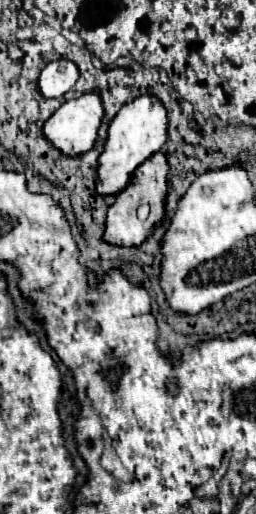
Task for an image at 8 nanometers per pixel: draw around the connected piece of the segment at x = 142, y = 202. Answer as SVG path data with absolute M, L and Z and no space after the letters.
M160 152L154 154L148 162L144 162L142 166L138 166L134 170L130 184L116 196L116 202L108 210L106 228L104 228L104 236L102 236L108 244L140 246L148 238L152 226L156 222L160 222L164 216L164 198L168 192L166 174L168 174L166 156Z

